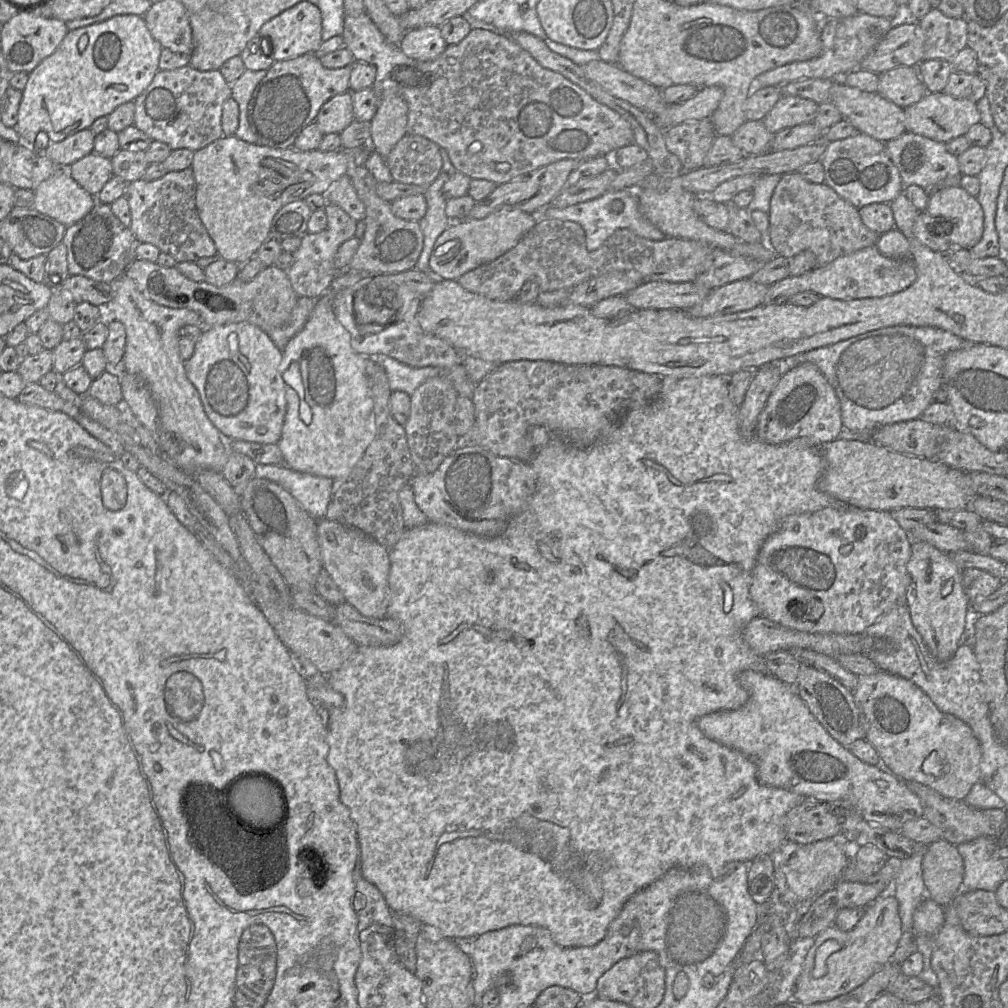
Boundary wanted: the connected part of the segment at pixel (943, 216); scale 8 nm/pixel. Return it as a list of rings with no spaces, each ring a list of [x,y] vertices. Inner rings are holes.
[[[960,185],[931,193],[924,210],[938,219],[943,230],[932,229],[937,237],[948,237],[953,247],[970,249],[983,234],[984,214],[976,197]]]

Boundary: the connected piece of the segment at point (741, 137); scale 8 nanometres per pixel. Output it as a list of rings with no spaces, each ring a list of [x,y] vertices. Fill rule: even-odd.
[[[751,120],[744,122],[730,137],[747,156],[755,156],[770,151],[773,135],[762,120]]]

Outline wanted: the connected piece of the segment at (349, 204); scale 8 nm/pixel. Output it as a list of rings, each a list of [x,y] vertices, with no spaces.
[[[344,175],[333,183],[325,196],[327,203],[339,206],[355,221],[365,220],[365,205],[357,196],[349,175]]]

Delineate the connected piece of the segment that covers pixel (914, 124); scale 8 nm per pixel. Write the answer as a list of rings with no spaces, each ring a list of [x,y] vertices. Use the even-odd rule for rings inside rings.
[[[943,92],[927,93],[919,102],[903,109],[906,132],[912,132],[941,143],[947,143],[965,135],[972,125],[980,123],[976,103],[964,98],[955,98]]]

